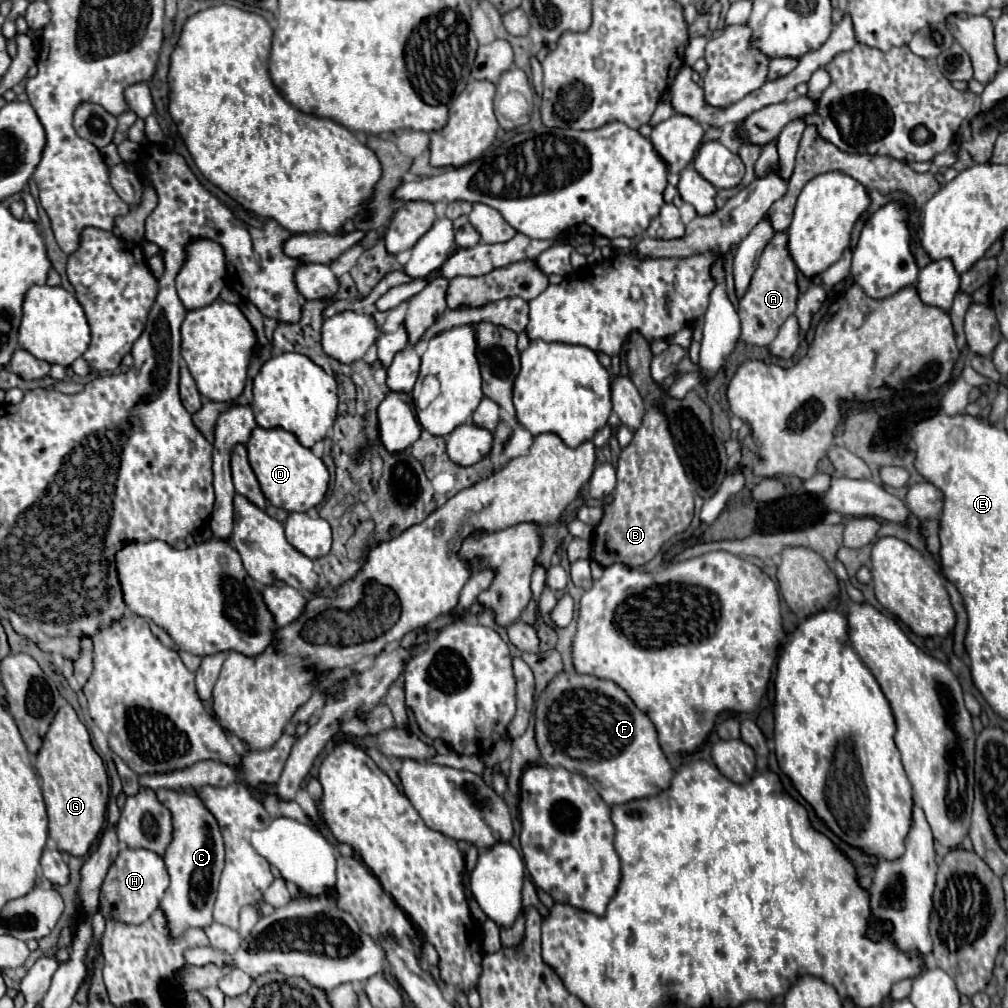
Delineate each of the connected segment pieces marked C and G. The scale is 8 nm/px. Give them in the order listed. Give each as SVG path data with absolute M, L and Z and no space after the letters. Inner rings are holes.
M160 788L156 790L156 796L174 818L172 842L164 854L170 886L160 902L160 908L166 914L172 936L180 936L186 928L204 928L212 924L212 908L218 892L220 872L224 868L224 842L214 814L206 808L198 794Z
M70 704L62 706L54 716L34 766L42 778L42 794L50 814L50 838L56 840L60 850L72 856L86 856L104 828L110 784L106 766L92 748L90 734Z

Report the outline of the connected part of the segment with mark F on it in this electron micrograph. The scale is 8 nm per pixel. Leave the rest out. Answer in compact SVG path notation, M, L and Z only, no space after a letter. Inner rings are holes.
M560 672L536 700L536 744L548 766L578 772L604 788L604 801L610 806L652 796L652 792L664 790L672 778L672 768L658 744L654 724L634 706L626 692L610 680L582 676L576 672Z

